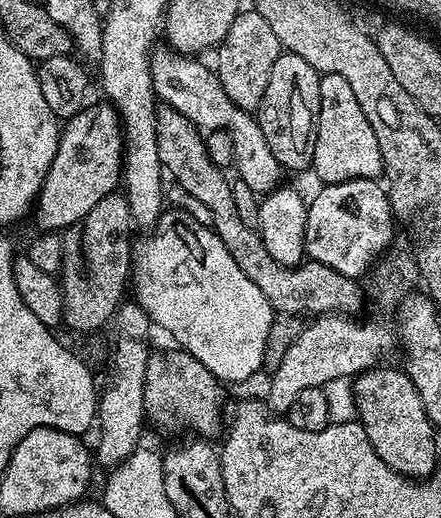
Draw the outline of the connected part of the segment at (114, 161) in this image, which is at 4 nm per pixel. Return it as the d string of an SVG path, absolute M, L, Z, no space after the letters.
M102 102L96 107L84 106L82 111L66 120L62 128L53 165L49 165L47 179L33 204L33 216L39 229L72 227L97 205L97 201L120 186L125 162L123 125L119 112L110 102Z

